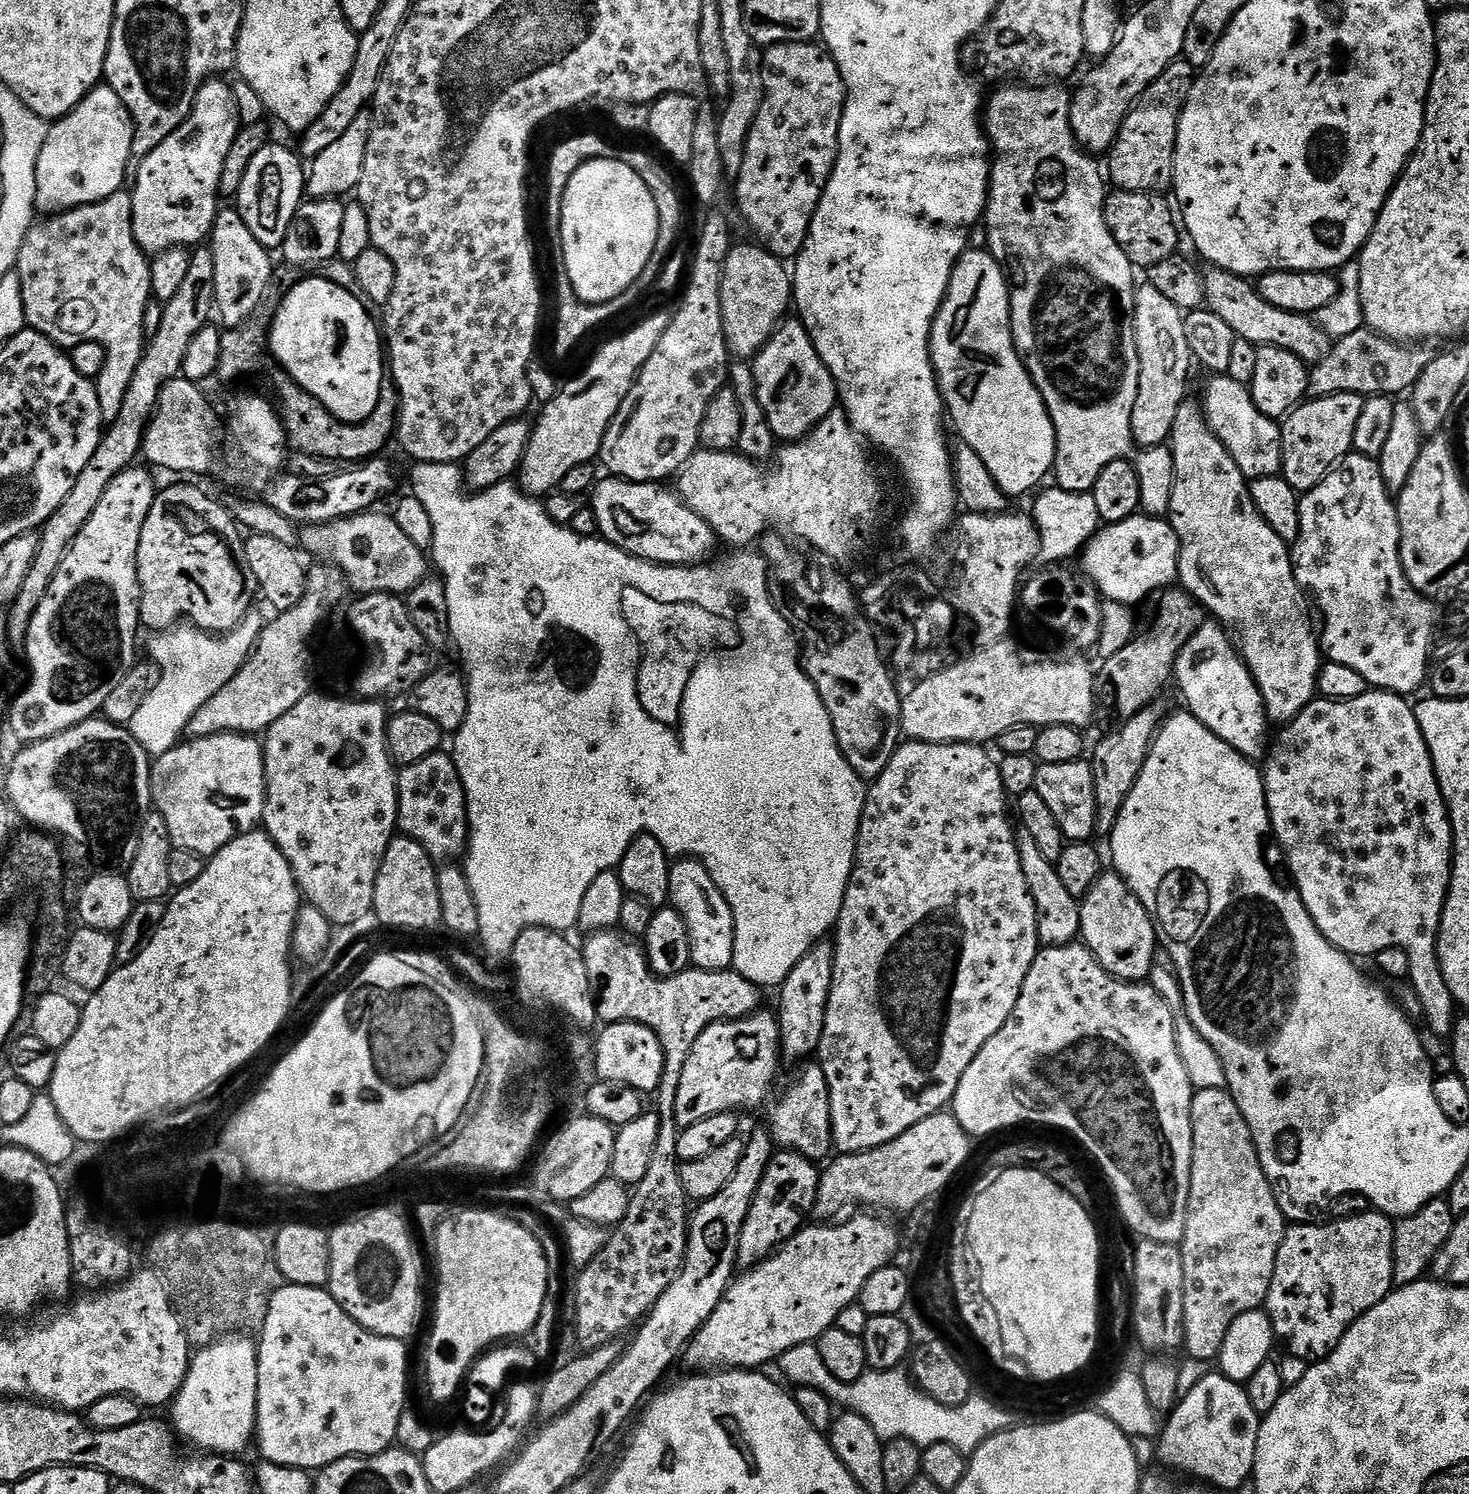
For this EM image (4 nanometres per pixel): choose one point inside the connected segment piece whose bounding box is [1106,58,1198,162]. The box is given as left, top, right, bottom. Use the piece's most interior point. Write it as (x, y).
(1149, 132)

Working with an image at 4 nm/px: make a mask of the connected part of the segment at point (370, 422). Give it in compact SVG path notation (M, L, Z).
M276 366L273 369L268 376L268 384L276 391L274 400L278 405L280 421L284 423L286 444L293 453L313 456L319 460L338 460L345 466L355 466L365 460L379 457L383 453L380 451L387 446L388 439L391 436L393 439L400 419L399 392L381 392L380 401L372 416L367 416L360 424L347 424L344 420L337 419L323 400L302 390L302 386L290 379L283 368Z

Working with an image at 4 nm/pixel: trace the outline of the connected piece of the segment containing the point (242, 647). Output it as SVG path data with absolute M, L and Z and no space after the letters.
M252 610L235 630L227 634L213 634L195 626L177 626L151 637L148 652L152 656L149 657L160 669L160 677L150 694L146 694L146 702L142 702L130 725L133 738L148 751L149 757L166 754L181 743L190 718L194 718L194 714L198 714L198 710L202 710L202 706L206 706L206 702L210 702L210 698L214 698L242 670L265 623L265 617Z

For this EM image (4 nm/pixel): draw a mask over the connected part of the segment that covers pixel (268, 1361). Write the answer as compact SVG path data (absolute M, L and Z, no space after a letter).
M285 1283L270 1298L268 1313L264 1324L258 1329L258 1398L256 1399L256 1430L255 1443L260 1443L261 1457L264 1460L274 1462L278 1466L290 1466L291 1468L303 1468L305 1470L319 1470L327 1464L338 1462L347 1456L377 1456L380 1452L386 1452L396 1444L396 1431L398 1430L398 1418L406 1410L404 1404L408 1400L408 1347L403 1340L395 1340L389 1336L379 1336L365 1330L328 1291L327 1287L315 1288L314 1286L298 1286Z

